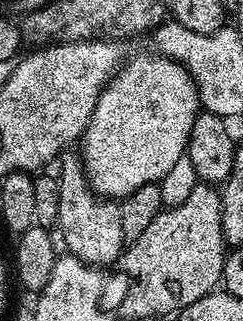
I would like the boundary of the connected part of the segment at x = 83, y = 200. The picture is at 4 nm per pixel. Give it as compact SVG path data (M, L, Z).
M67 153L58 160L57 178L61 205L59 206L59 222L57 231L63 234L66 254L77 257L90 267L103 269L106 263L120 258L125 250L125 240L121 233L121 213L119 203L104 199L95 194L89 185L87 174L83 172L83 160L78 154Z

